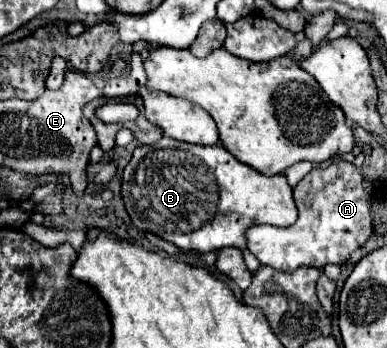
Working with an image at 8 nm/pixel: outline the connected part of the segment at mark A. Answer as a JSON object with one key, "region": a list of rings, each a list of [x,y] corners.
{"region":[[[341,161],[339,165],[331,163],[327,169],[315,167],[305,175],[305,179],[301,179],[293,193],[299,195],[299,219],[291,227],[279,229],[259,225],[247,231],[247,249],[261,265],[269,265],[285,273],[291,273],[301,265],[317,269],[323,269],[329,261],[339,265],[371,237],[371,203],[365,179],[353,163]]]}

